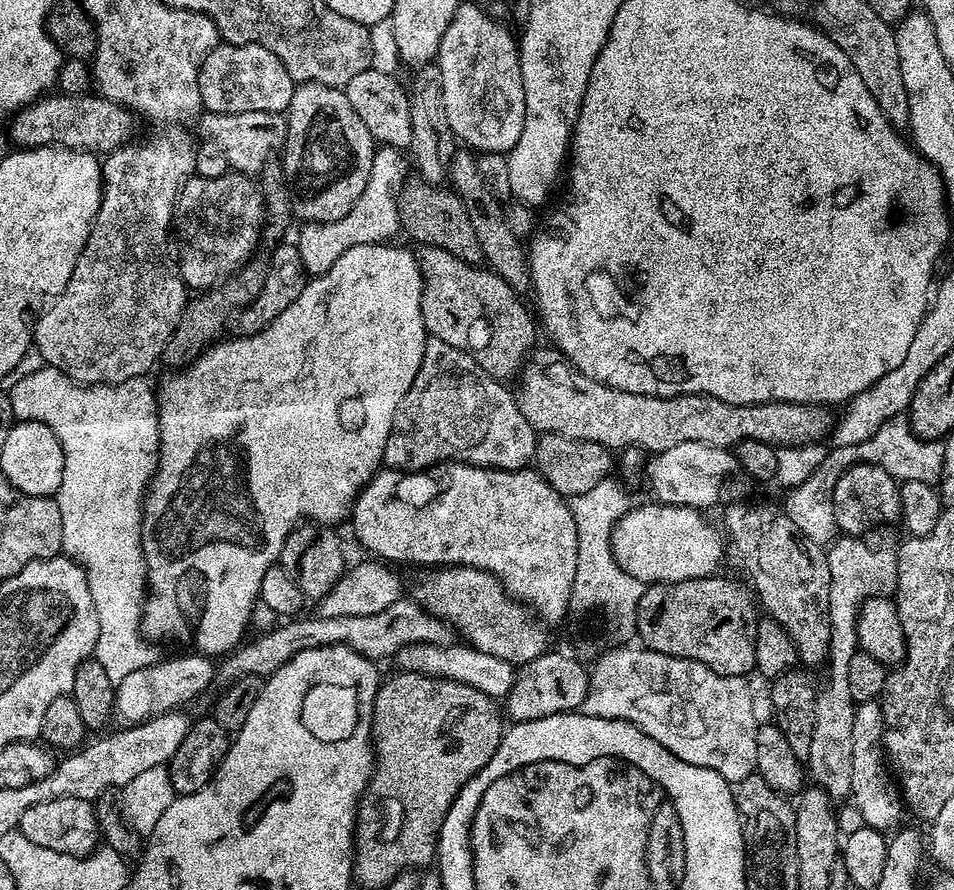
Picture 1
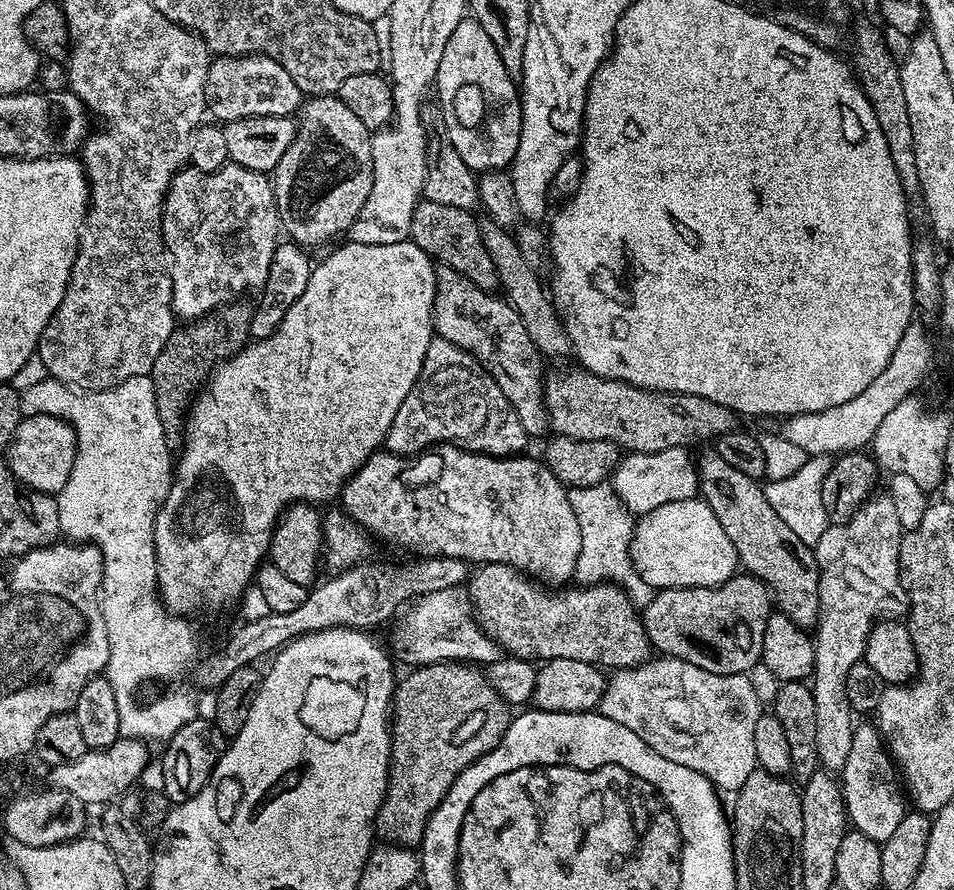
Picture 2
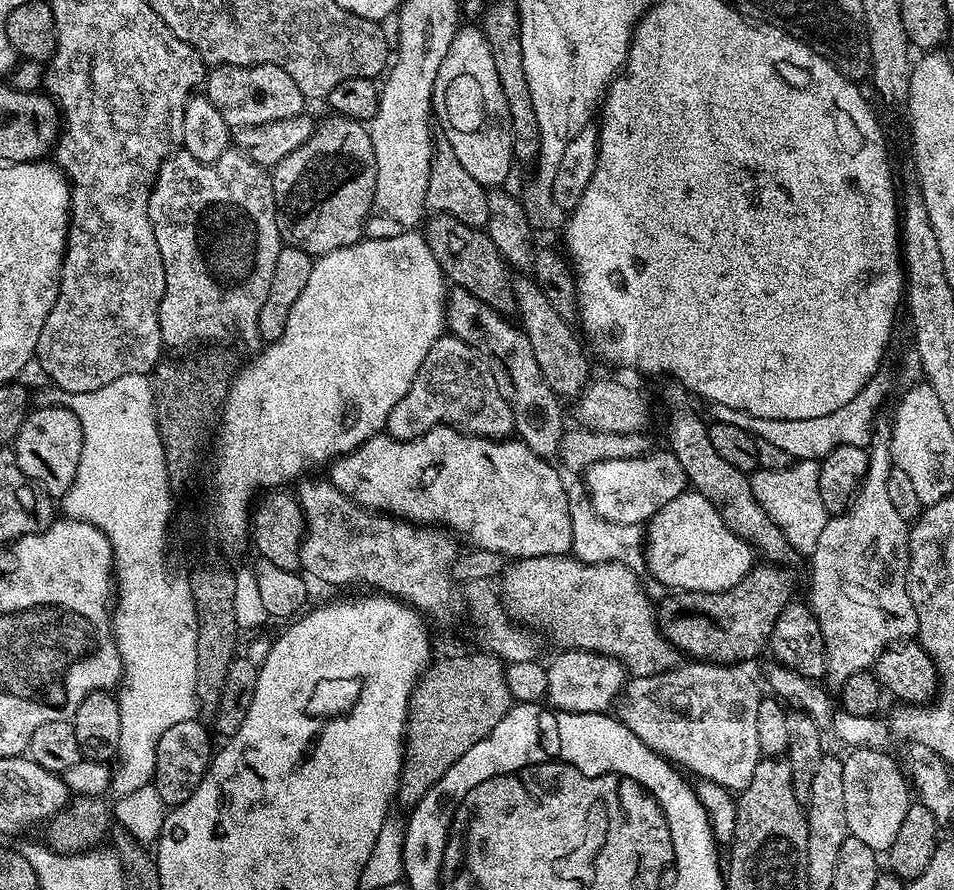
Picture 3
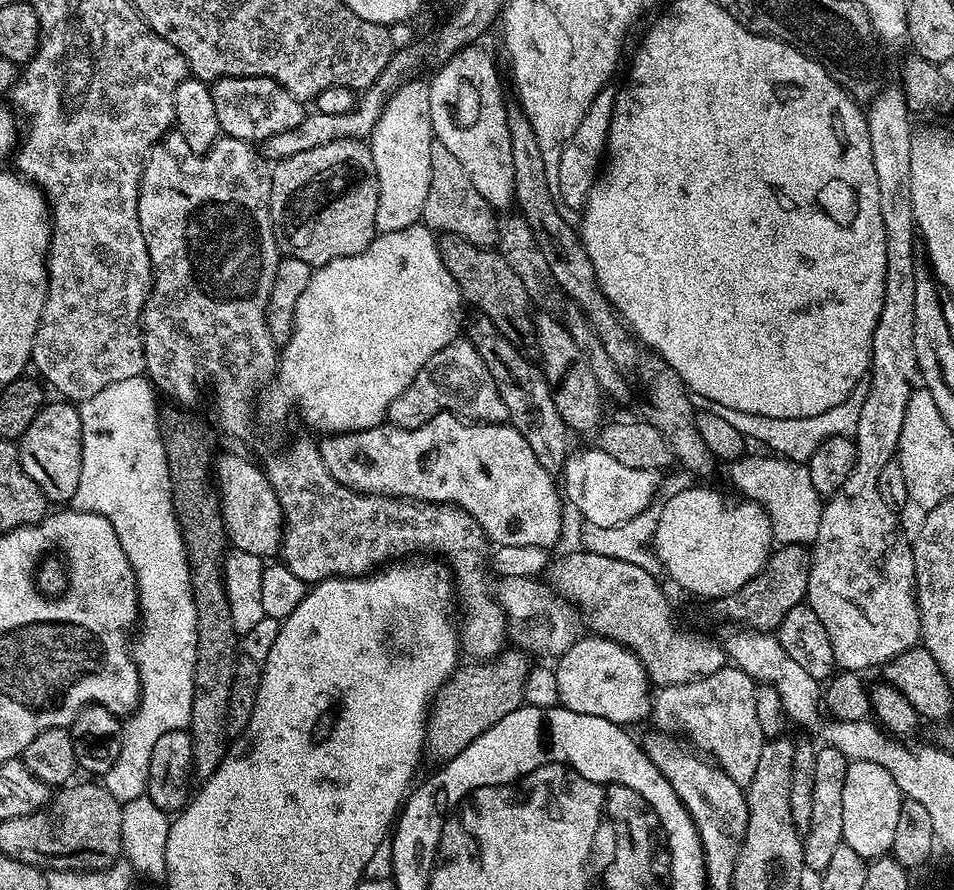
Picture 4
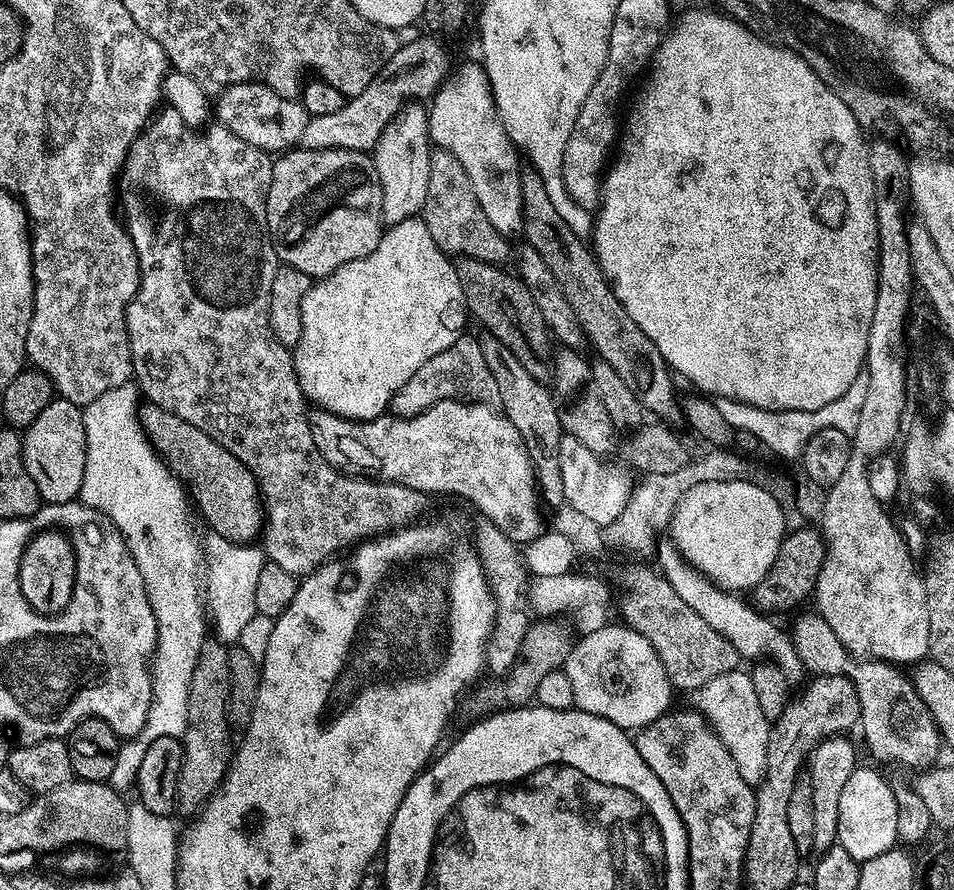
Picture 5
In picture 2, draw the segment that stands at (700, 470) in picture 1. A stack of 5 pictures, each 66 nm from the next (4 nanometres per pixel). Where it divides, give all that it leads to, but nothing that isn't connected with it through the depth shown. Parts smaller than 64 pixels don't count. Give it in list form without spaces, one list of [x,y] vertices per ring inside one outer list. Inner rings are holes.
[[[687,447],[658,450],[657,452],[633,452],[625,455],[610,477],[610,487],[616,491],[620,503],[633,517],[644,516],[666,502],[682,502],[693,499],[700,491],[700,473],[694,456]]]

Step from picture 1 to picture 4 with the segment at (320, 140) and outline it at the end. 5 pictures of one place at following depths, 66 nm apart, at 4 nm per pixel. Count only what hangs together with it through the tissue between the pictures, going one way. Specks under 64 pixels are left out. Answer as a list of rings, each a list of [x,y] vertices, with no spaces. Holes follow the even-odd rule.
[[[335,140],[326,146],[314,146],[302,154],[279,161],[272,169],[270,190],[270,218],[276,239],[276,247],[285,256],[302,258],[313,270],[334,258],[346,258],[350,254],[362,254],[366,246],[378,234],[378,174],[374,170],[374,158],[364,140]]]

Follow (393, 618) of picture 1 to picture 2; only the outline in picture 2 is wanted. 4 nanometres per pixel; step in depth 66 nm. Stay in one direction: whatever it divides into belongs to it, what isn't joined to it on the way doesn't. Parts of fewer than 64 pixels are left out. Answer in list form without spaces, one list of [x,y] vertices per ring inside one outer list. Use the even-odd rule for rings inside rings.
[[[463,587],[438,590],[437,593],[418,596],[395,617],[392,628],[391,653],[397,661],[405,660],[408,666],[422,664],[443,664],[445,662],[467,662],[473,666],[487,666],[506,656],[497,640],[491,640],[476,621],[472,611],[472,602]]]

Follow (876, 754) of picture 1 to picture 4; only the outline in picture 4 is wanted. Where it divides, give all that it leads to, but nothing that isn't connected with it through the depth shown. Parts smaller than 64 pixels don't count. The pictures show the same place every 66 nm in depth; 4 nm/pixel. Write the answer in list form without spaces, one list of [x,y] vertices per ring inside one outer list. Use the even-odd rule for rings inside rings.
[[[851,761],[842,786],[842,842],[866,862],[887,857],[892,850],[901,803],[898,782],[878,762]]]

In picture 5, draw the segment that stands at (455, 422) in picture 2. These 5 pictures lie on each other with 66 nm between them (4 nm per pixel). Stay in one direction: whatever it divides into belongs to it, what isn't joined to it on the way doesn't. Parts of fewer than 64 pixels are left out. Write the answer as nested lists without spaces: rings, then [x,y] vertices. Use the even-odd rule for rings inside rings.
[[[465,334],[450,346],[450,350],[442,350],[442,354],[434,354],[426,366],[394,394],[390,405],[390,412],[393,416],[417,416],[443,400],[462,400],[474,404],[486,404],[489,406],[499,405],[499,394],[497,383],[486,366],[486,359],[483,358],[482,346],[479,339],[471,334]]]

